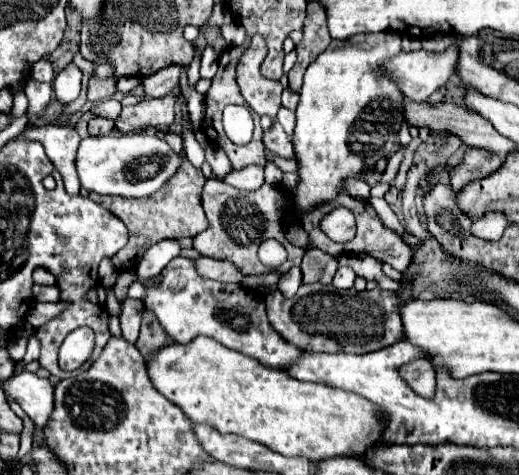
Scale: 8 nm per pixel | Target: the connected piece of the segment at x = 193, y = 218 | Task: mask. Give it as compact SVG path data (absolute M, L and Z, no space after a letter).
M185 160L183 166L179 168L179 172L171 180L167 180L163 184L163 188L159 188L155 194L151 194L147 198L99 196L95 192L89 194L93 202L101 204L109 212L113 212L117 218L121 218L123 224L127 224L129 242L111 258L115 270L117 272L121 272L121 270L133 270L137 266L137 262L141 260L143 252L149 246L157 244L159 240L183 238L183 236L193 238L199 232L203 232L207 228L207 218L205 218L205 212L201 208L203 184L205 184L205 176L201 174L201 170L197 170L195 166L191 166L189 160Z

